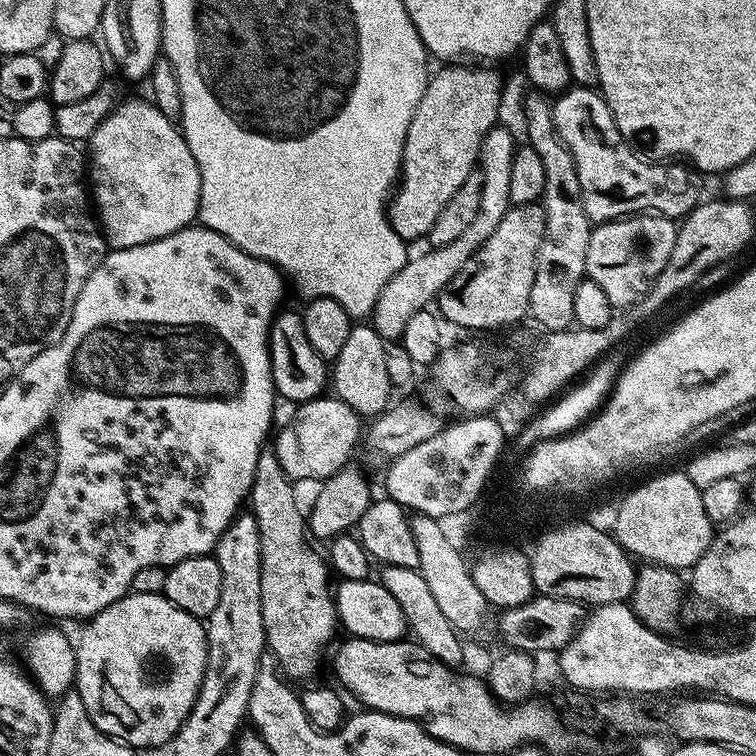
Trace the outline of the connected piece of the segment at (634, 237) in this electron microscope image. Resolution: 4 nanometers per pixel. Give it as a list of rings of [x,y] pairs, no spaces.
[[[637,214],[593,227],[590,234],[590,250],[586,250],[587,279],[602,286],[613,309],[628,308],[637,303],[652,283],[662,274],[666,262],[670,262],[670,250],[674,250],[675,219],[655,214]]]

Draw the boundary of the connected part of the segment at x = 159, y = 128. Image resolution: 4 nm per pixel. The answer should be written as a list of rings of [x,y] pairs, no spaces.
[[[121,99],[116,109],[98,126],[98,130],[94,130],[92,139],[87,141],[86,156],[90,161],[90,196],[95,204],[94,212],[103,231],[105,245],[109,249],[142,246],[146,242],[154,242],[158,238],[166,238],[178,230],[189,227],[197,219],[200,210],[200,171],[198,170],[198,162],[194,162],[194,154],[190,154],[190,146],[184,140],[183,131],[173,121],[168,120],[166,114],[162,114],[162,110],[158,110],[151,99]]]

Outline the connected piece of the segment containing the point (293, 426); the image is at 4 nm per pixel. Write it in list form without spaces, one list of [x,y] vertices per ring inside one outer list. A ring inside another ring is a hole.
[[[328,394],[319,400],[308,400],[295,409],[296,413],[284,424],[280,433],[274,436],[274,451],[288,479],[329,480],[338,470],[349,467],[352,451],[357,451],[362,440],[362,418],[346,402]]]

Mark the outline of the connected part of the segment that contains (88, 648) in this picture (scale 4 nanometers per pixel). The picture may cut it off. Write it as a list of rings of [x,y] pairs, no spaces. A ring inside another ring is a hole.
[[[129,591],[118,602],[106,606],[83,625],[80,641],[75,641],[76,679],[74,690],[86,706],[86,714],[107,736],[121,740],[137,750],[156,748],[175,741],[176,731],[186,722],[206,670],[208,634],[197,617],[178,610],[163,594]]]

